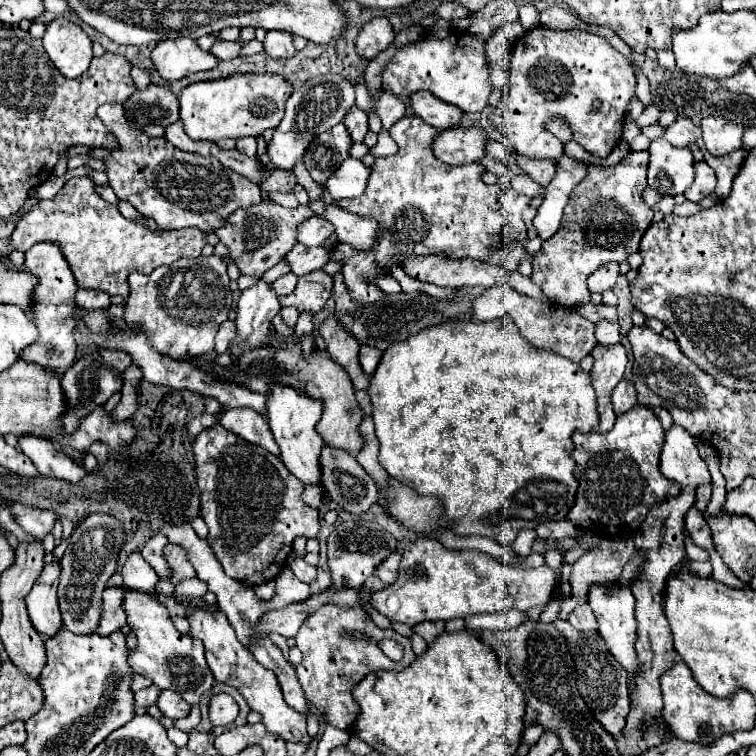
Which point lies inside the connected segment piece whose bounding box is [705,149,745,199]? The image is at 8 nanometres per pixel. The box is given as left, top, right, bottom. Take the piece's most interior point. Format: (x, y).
(725, 169)

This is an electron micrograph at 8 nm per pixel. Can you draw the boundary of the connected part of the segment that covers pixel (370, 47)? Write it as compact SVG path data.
M379 17L379 19L373 19L363 25L363 29L357 35L355 47L363 59L371 61L381 51L385 51L393 41L395 41L395 31L393 31L389 19Z

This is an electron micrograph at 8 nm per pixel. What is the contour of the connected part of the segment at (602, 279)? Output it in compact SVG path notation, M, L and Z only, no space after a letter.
M607 263L593 271L587 277L587 285L591 293L603 293L605 289L611 289L619 277L619 263Z

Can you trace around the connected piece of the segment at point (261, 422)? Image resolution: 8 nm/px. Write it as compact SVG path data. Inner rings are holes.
M249 407L231 409L221 415L219 423L233 435L239 435L241 439L253 445L259 445L279 457L279 447L271 435L271 429L267 427L267 421L263 419L263 415L259 415L257 411L251 411Z

